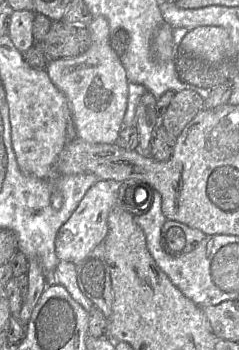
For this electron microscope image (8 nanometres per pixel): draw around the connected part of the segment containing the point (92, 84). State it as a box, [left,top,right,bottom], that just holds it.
[46,16,127,144]

